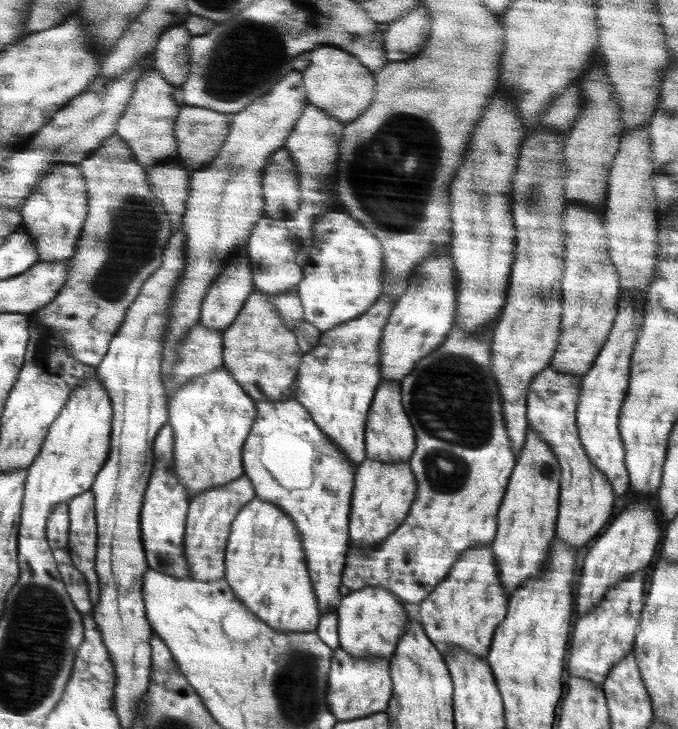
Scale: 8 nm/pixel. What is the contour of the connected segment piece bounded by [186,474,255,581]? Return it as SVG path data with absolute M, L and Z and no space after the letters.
M246 474L218 486L210 488L192 498L187 526L186 555L192 565L192 575L201 581L220 580L226 577L226 552L230 540L232 521L240 509L255 497L255 488Z

